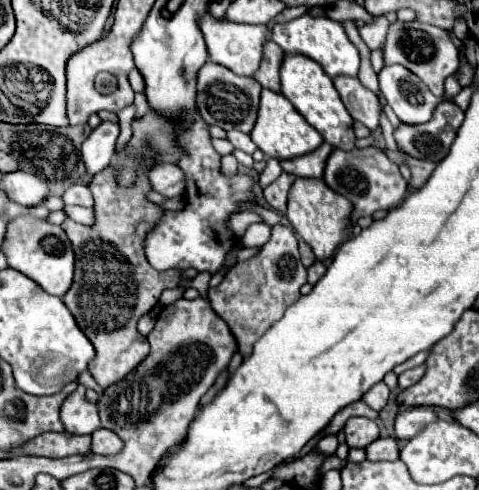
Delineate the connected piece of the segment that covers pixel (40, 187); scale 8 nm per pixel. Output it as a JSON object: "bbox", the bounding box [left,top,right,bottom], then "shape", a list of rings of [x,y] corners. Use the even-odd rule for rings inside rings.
{"bbox":[2,172,48,208],"shape":[[[10,172],[2,176],[2,188],[6,190],[6,196],[20,206],[32,208],[42,204],[48,198],[48,184],[32,174],[32,172]]]}

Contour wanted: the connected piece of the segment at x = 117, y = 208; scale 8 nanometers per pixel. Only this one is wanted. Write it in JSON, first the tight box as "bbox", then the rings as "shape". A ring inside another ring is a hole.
{"bbox":[62,166,180,388],"shape":[[[116,166],[104,168],[90,182],[90,190],[96,192],[94,226],[82,226],[74,220],[62,224],[76,256],[74,282],[62,300],[96,350],[88,370],[102,388],[122,380],[148,356],[148,340],[136,330],[136,324],[156,306],[166,288],[180,284],[180,270],[158,272],[144,256],[144,236],[164,214],[158,204],[146,200],[146,192],[152,190],[146,174],[138,172],[134,184],[120,186],[116,180],[118,170]]]}

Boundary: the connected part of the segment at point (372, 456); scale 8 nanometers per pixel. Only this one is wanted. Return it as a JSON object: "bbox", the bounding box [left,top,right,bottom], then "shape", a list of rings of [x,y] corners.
{"bbox":[366,438,400,460],"shape":[[[378,438],[366,448],[368,460],[398,460],[400,448],[396,438]]]}

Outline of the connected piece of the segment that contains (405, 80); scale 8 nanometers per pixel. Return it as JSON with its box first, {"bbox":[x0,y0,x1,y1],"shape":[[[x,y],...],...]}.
{"bbox":[378,66,442,124],"shape":[[[386,66],[378,74],[382,96],[386,104],[396,112],[400,122],[424,124],[434,114],[434,108],[442,102],[436,98],[418,76],[404,66]]]}

